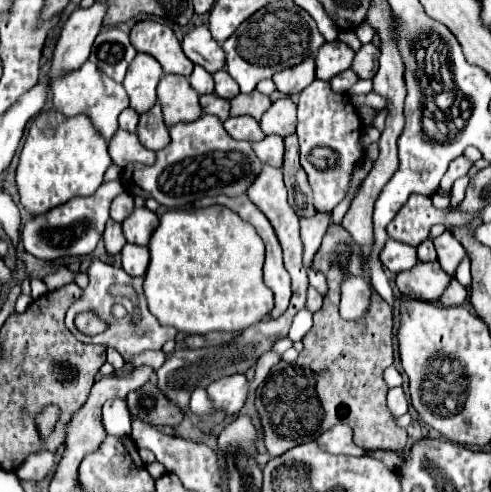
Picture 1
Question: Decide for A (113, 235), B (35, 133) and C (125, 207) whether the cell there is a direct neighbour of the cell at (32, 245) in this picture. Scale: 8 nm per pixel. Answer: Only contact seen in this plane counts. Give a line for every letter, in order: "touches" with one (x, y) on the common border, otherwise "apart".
A: touches (104, 227)
B: touches (67, 201)
C: touches (111, 202)

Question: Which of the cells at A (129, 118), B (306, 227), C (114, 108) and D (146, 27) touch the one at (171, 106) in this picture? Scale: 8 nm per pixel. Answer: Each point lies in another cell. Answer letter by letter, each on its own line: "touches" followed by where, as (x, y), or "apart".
A: apart
B: apart
C: apart
D: touches (176, 74)

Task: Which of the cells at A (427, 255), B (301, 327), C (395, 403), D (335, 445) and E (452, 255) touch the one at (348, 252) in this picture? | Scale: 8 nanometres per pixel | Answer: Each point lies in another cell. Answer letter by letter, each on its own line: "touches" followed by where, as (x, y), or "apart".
A: apart
B: touches (311, 326)
C: touches (388, 405)
D: touches (352, 435)
E: apart

